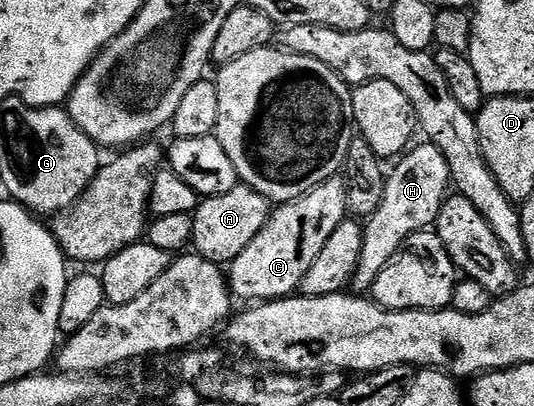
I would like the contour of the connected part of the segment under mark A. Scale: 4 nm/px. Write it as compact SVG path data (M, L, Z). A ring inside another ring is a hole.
M246 185L229 189L229 193L224 195L204 198L193 213L191 242L194 254L220 265L231 264L243 252L245 245L249 245L249 241L261 233L272 210L272 204L265 196Z

